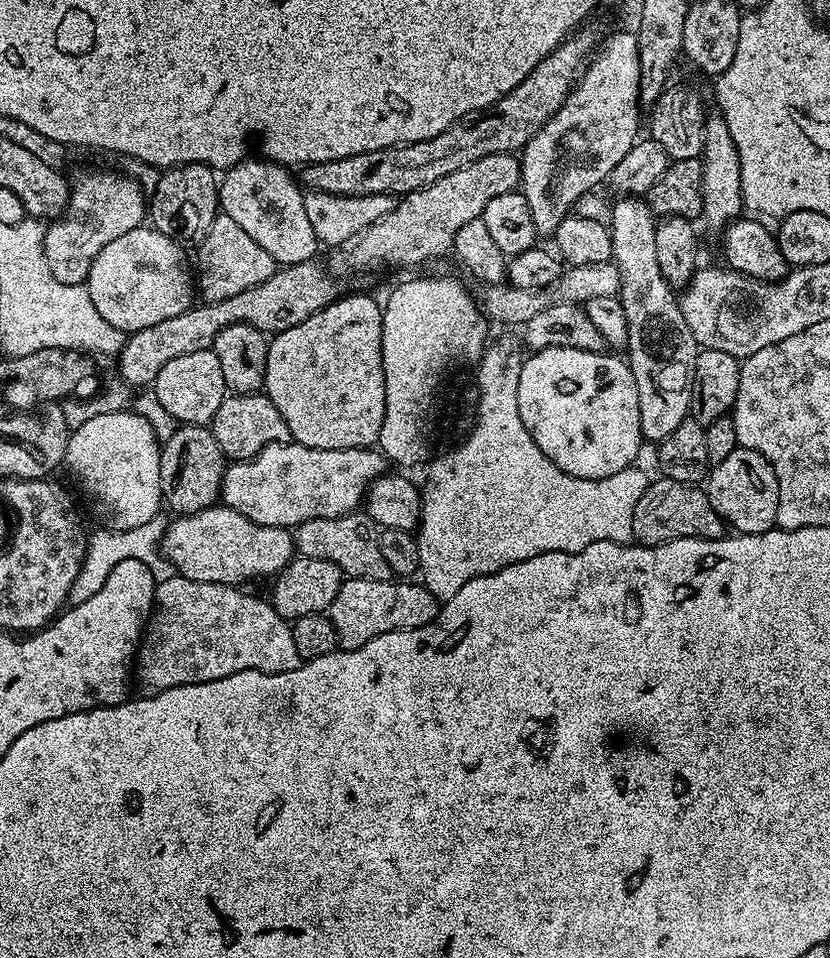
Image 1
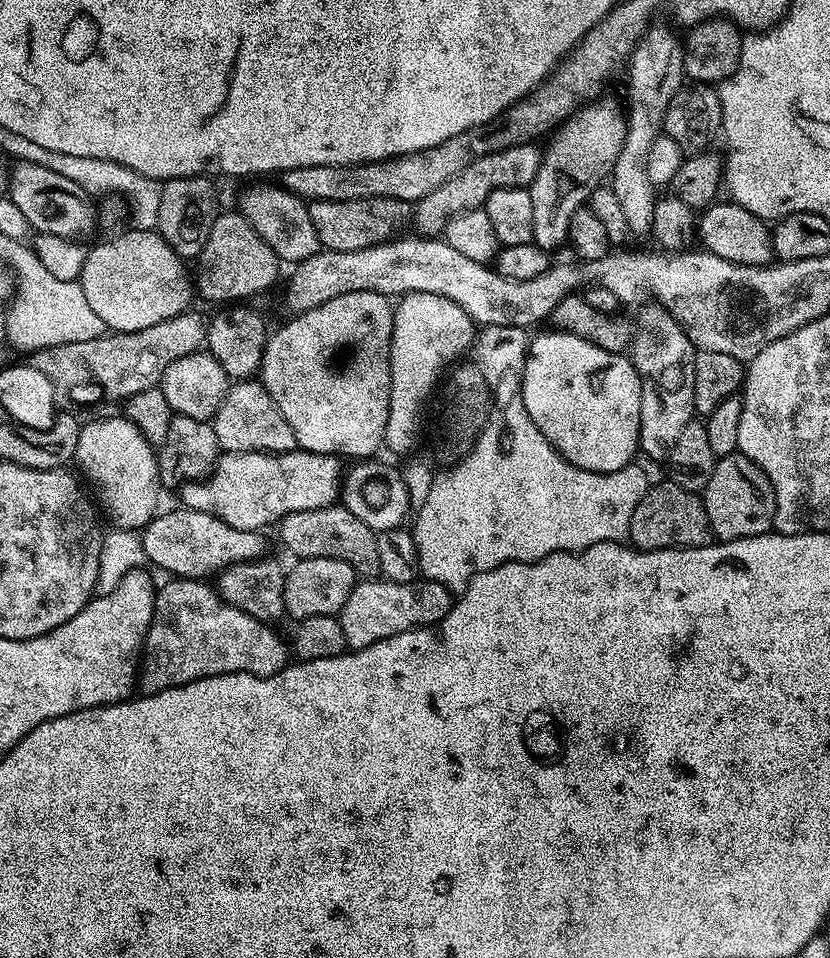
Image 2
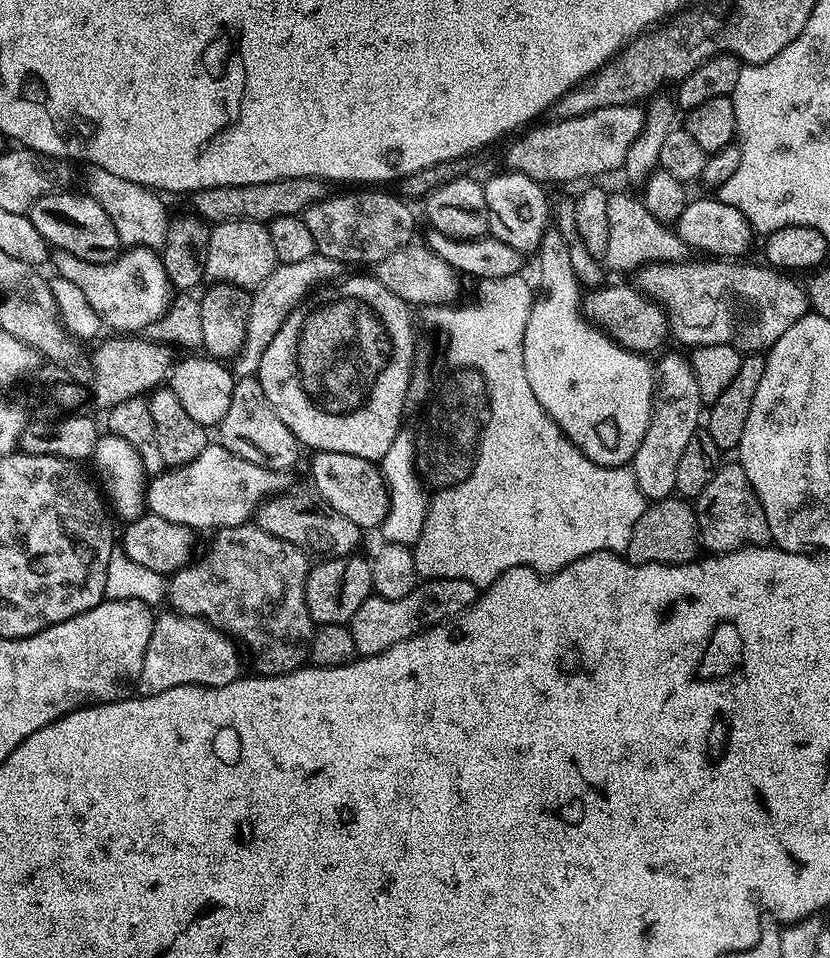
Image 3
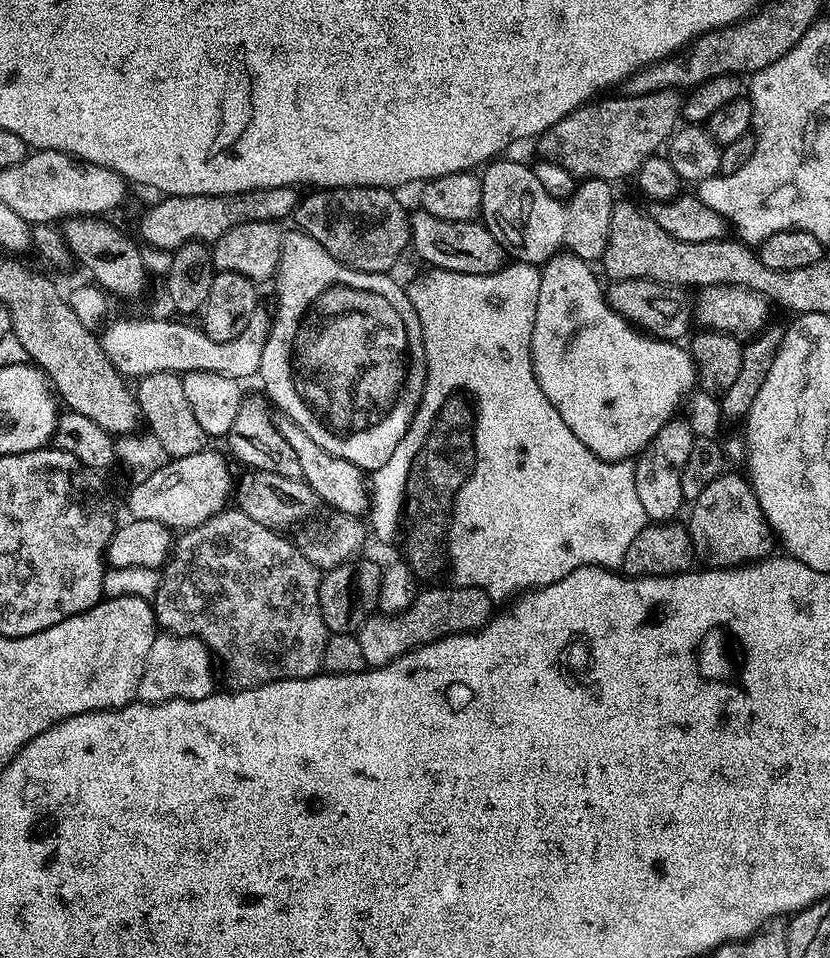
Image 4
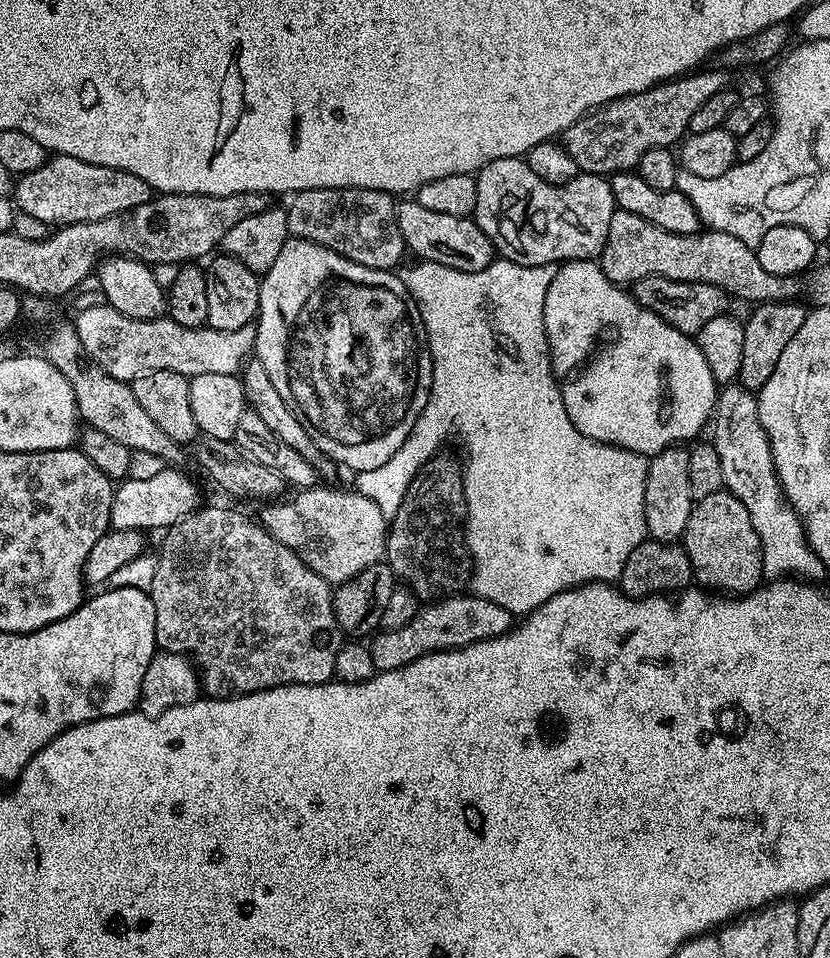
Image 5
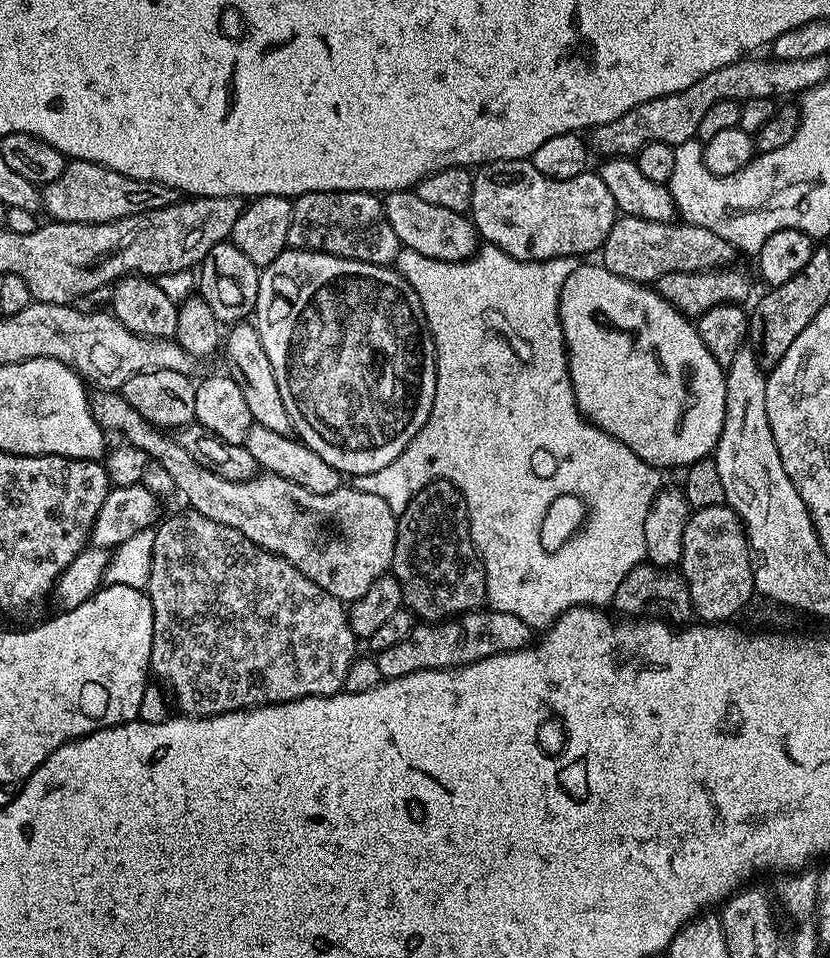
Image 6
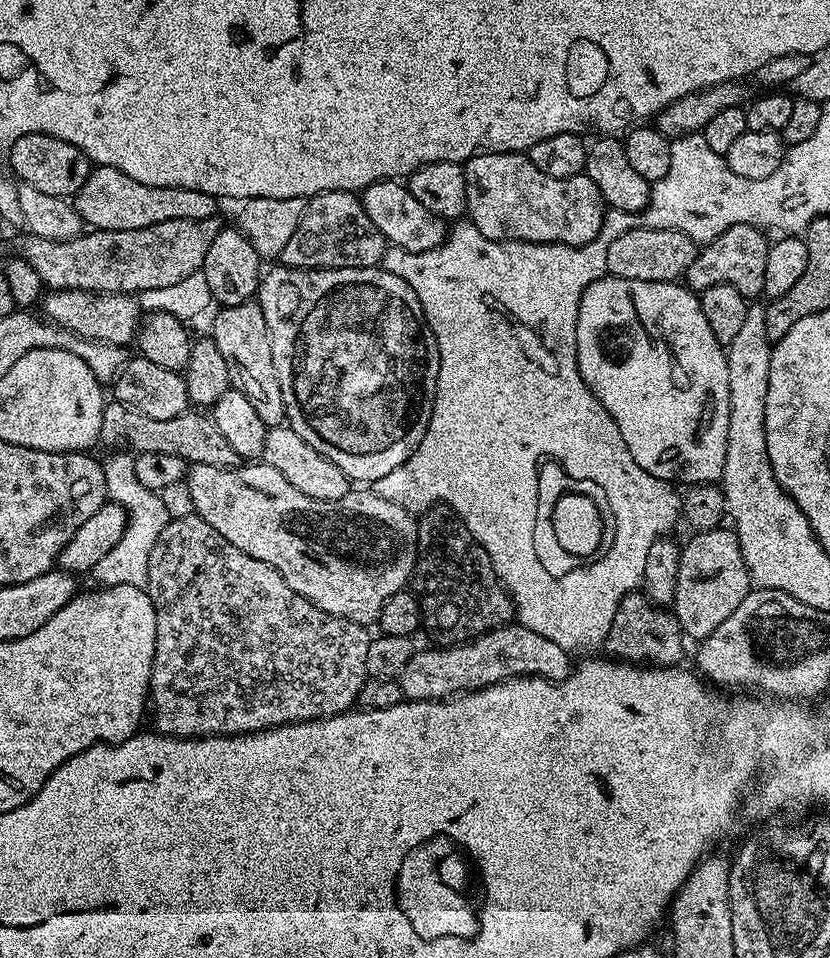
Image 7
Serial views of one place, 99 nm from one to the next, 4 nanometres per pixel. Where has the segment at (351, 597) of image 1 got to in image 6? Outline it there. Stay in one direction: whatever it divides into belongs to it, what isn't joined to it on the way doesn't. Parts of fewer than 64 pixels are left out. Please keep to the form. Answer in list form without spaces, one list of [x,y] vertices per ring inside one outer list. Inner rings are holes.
[[[473,610],[443,622],[420,622],[402,642],[382,650],[375,662],[384,678],[393,680],[418,670],[458,668],[476,660],[513,652],[525,647],[533,639],[533,629],[522,618],[495,610]],[[532,636],[532,637],[531,637]],[[530,639],[530,640],[528,640]]]

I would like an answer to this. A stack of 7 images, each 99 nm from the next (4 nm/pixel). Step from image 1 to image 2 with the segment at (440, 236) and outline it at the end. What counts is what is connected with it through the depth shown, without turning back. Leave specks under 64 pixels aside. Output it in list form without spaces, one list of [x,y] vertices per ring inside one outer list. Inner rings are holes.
[[[535,143],[510,146],[506,150],[498,150],[498,154],[486,154],[486,158],[478,158],[478,162],[470,162],[470,166],[466,166],[466,170],[462,170],[462,174],[450,178],[450,182],[442,182],[442,186],[438,186],[438,190],[434,190],[434,194],[428,196],[423,205],[425,214],[430,219],[440,222],[451,216],[453,212],[460,212],[464,208],[481,207],[488,201],[490,194],[494,194],[494,190],[499,188],[528,188],[538,174],[542,159],[541,149],[538,150],[536,147]]]

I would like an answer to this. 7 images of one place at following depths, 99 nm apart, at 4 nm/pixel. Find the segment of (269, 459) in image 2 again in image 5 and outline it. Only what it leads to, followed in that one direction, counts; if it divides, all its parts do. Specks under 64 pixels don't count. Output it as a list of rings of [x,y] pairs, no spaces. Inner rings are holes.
[[[167,466],[160,474],[146,481],[125,479],[112,494],[111,527],[135,532],[144,532],[148,528],[167,530],[180,521],[181,516],[188,516],[201,507],[202,500],[195,482],[186,473],[176,471],[180,470]]]

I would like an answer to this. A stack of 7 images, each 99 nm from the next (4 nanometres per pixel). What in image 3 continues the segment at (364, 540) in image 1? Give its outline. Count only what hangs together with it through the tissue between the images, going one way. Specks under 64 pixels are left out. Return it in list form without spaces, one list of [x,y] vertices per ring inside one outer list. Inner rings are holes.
[[[286,490],[265,500],[256,509],[254,523],[262,530],[266,530],[266,534],[274,534],[274,538],[282,538],[282,542],[290,542],[290,546],[298,546],[304,553],[311,554],[313,557],[316,555],[316,558],[351,556],[359,549],[356,547],[360,544],[362,530],[358,526],[354,526],[354,522],[350,522],[350,518],[338,514],[338,510],[334,510],[334,506],[330,506],[321,496],[315,494],[307,496],[304,492],[292,491]]]

